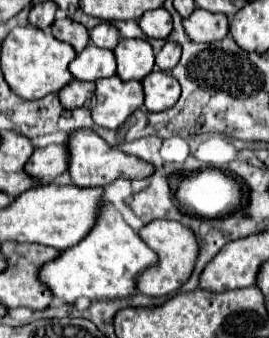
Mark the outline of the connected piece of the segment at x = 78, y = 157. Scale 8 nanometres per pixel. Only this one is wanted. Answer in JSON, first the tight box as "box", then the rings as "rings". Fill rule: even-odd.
{"box":[65,129,153,187],"rings":[[[75,129],[69,133],[67,141],[65,141],[67,153],[69,153],[69,177],[71,183],[77,187],[101,187],[111,183],[117,177],[123,179],[143,179],[147,175],[153,173],[153,167],[133,155],[127,155],[123,151],[119,151],[117,147],[107,145],[95,131],[91,129]]]}

